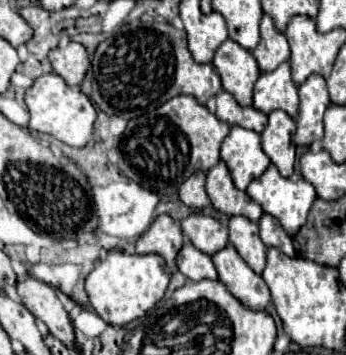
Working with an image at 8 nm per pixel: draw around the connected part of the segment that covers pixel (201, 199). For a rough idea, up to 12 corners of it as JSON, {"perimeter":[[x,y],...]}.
{"perimeter":[[193,173],[179,187],[179,199],[191,209],[209,205],[205,173]]}

